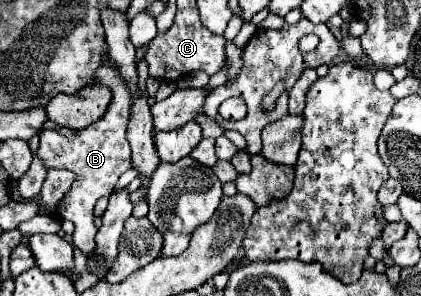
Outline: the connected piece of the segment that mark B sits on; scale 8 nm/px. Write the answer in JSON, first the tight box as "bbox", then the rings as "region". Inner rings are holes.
{"bbox":[36,53,132,277],"region":[[[108,53],[102,55],[102,65],[94,73],[94,83],[106,85],[112,91],[112,101],[110,101],[106,113],[96,123],[76,131],[70,137],[60,135],[54,129],[42,129],[38,133],[40,147],[36,151],[36,157],[42,159],[46,169],[68,169],[76,175],[68,193],[60,199],[62,209],[58,209],[58,219],[68,219],[76,225],[76,229],[72,233],[74,245],[88,255],[88,271],[102,277],[106,273],[104,265],[90,261],[90,255],[94,253],[94,247],[96,247],[94,245],[94,235],[96,235],[94,205],[100,197],[110,195],[118,177],[132,167],[130,165],[130,143],[126,141],[126,129],[128,129],[128,123],[132,117],[132,111],[130,111],[132,93],[130,93],[126,81],[122,79],[122,75],[118,73],[118,67],[110,61]]]}

